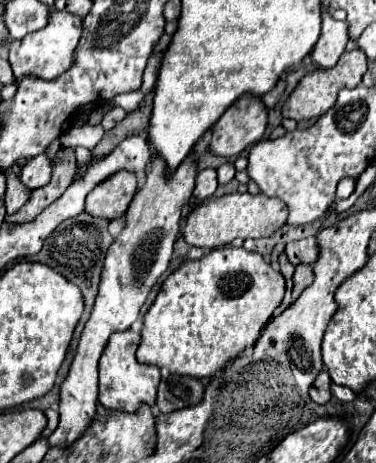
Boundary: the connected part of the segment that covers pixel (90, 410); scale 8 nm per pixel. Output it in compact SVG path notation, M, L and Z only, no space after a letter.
M191 156L179 166L179 170L169 180L165 178L163 160L153 158L151 168L147 172L147 182L137 192L137 196L133 198L127 210L127 226L107 250L93 312L81 332L81 340L75 352L73 364L69 368L69 376L61 384L59 426L49 436L51 446L69 446L71 442L75 442L81 436L81 430L85 430L91 418L95 416L99 358L107 346L109 336L113 332L127 330L137 320L149 290L153 288L155 280L167 270L173 254L173 244L179 232L181 210L183 210L183 204L191 198L195 176L197 176L197 170Z

